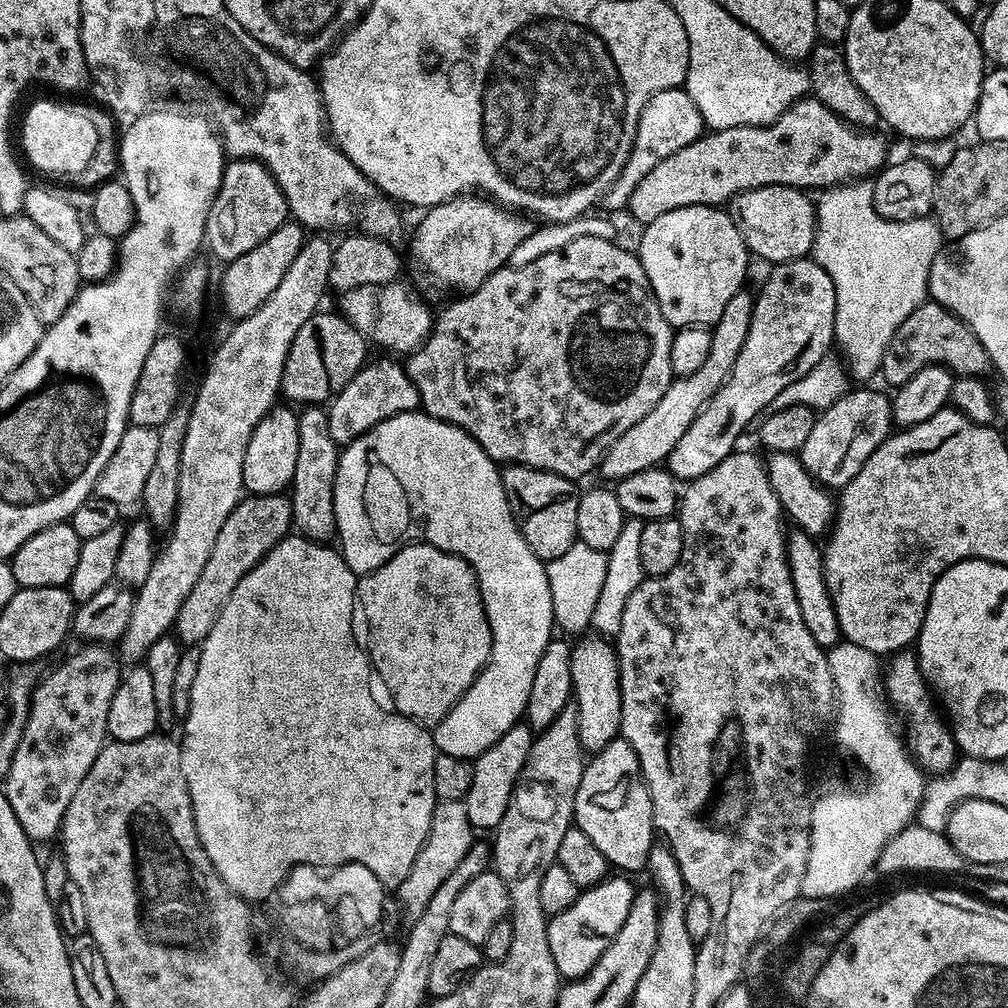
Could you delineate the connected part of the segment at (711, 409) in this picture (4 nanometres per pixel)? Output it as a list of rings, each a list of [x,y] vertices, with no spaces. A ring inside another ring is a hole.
[[[813,258],[791,260],[775,265],[772,273],[764,280],[760,293],[755,293],[752,302],[750,330],[746,333],[746,342],[742,342],[742,350],[738,350],[738,358],[726,378],[726,382],[714,393],[705,406],[690,422],[686,434],[678,438],[678,446],[670,450],[666,467],[677,481],[697,480],[702,474],[714,470],[722,458],[737,451],[740,435],[745,435],[750,418],[754,418],[762,406],[768,405],[777,394],[782,394],[786,386],[798,382],[798,378],[810,374],[818,362],[829,355],[828,347],[834,344],[835,334],[835,286],[829,274]]]

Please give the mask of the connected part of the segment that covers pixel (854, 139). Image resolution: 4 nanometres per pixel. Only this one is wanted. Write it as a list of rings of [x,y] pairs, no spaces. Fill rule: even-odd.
[[[809,94],[804,99],[794,102],[780,117],[766,128],[758,126],[734,126],[726,130],[708,130],[700,139],[682,146],[670,158],[662,158],[642,182],[634,188],[634,194],[628,199],[627,215],[632,215],[640,226],[670,214],[682,206],[727,205],[739,192],[754,190],[762,186],[794,186],[805,190],[823,190],[833,185],[848,184],[863,180],[879,173],[885,167],[888,156],[888,144],[876,130],[857,130],[848,124],[834,110],[822,106],[815,96]]]

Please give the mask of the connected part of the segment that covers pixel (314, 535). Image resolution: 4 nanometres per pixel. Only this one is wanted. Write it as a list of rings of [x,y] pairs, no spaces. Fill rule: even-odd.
[[[320,406],[301,407],[298,412],[298,459],[290,485],[290,499],[295,531],[306,540],[328,542],[336,536],[334,478],[338,474],[341,451],[341,445],[330,438],[327,411]]]

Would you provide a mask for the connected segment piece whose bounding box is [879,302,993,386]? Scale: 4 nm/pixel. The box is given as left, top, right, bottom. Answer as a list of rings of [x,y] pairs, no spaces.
[[[935,302],[920,304],[897,328],[886,354],[882,358],[879,375],[891,386],[910,382],[918,370],[931,364],[943,364],[956,376],[987,377],[993,371],[992,359],[986,354],[986,346],[950,310]]]

